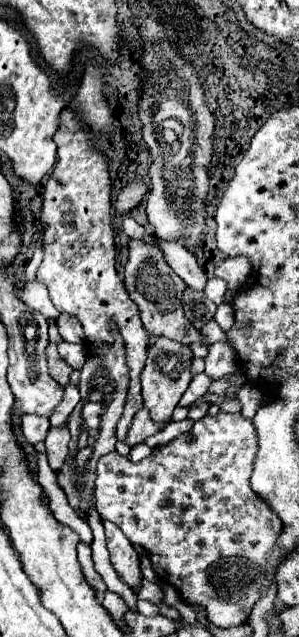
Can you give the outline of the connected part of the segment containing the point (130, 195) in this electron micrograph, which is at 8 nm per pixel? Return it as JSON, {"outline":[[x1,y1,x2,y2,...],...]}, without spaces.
{"outline":[[143,182,127,184,127,186,121,190,121,194,119,194,117,202,115,202,117,210,119,210,119,212,129,212,131,208,135,208,135,206,143,200,145,192,147,192,147,188,145,188]]}

